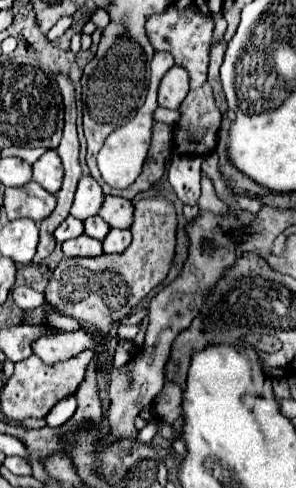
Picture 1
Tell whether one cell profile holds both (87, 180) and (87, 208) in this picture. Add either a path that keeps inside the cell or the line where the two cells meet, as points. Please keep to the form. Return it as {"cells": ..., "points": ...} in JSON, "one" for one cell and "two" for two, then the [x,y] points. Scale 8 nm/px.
{"cells":"one","points":[[83,192]]}

